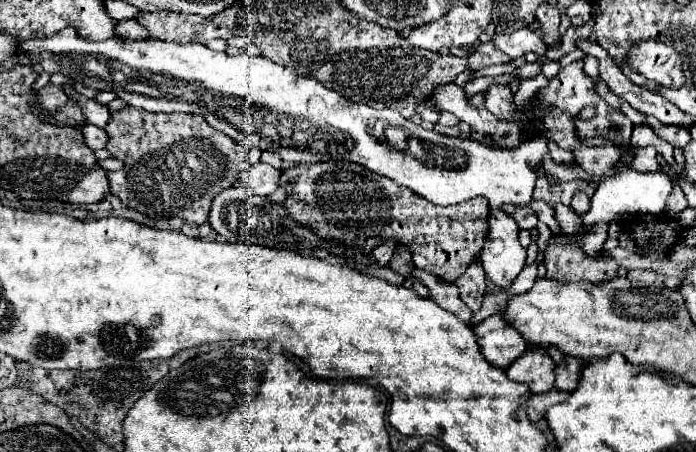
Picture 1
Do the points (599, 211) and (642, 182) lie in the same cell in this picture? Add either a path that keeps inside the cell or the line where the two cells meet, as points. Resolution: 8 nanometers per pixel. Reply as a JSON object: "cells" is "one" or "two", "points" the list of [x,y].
{"cells":"one","points":[[617,200]]}

